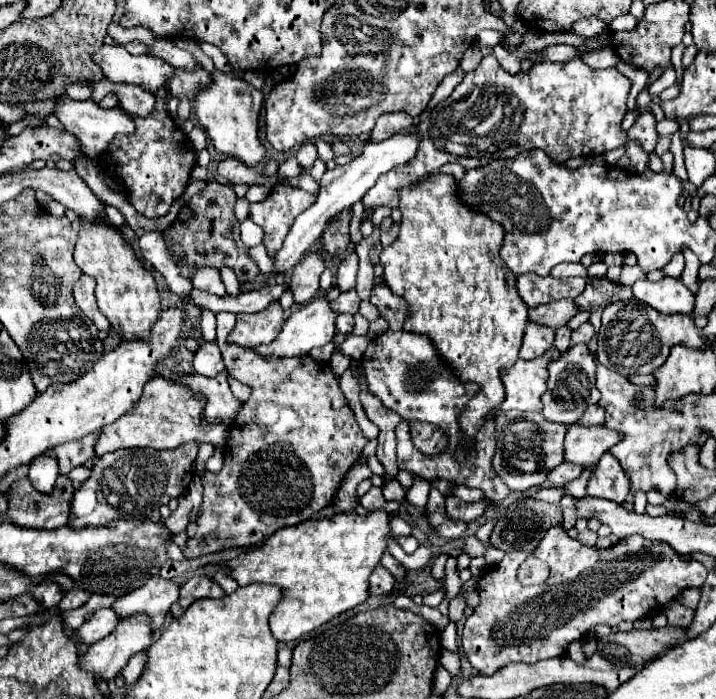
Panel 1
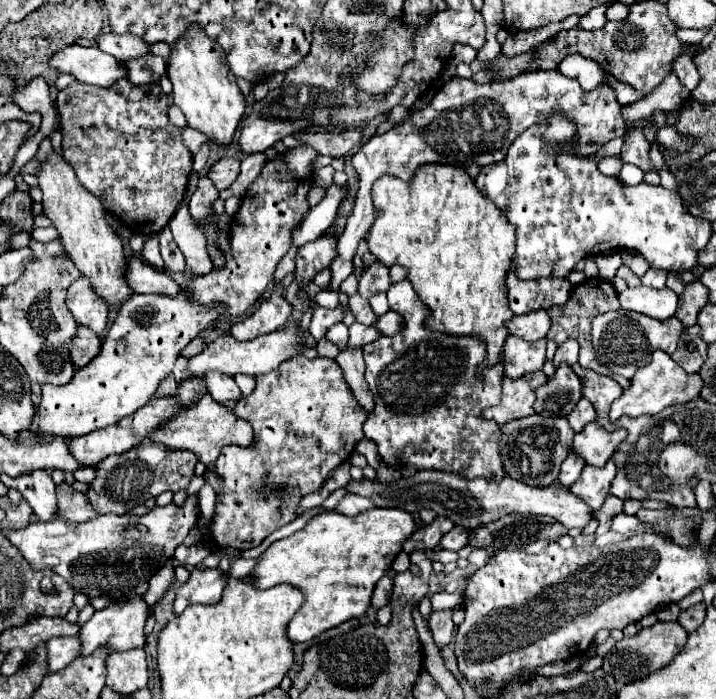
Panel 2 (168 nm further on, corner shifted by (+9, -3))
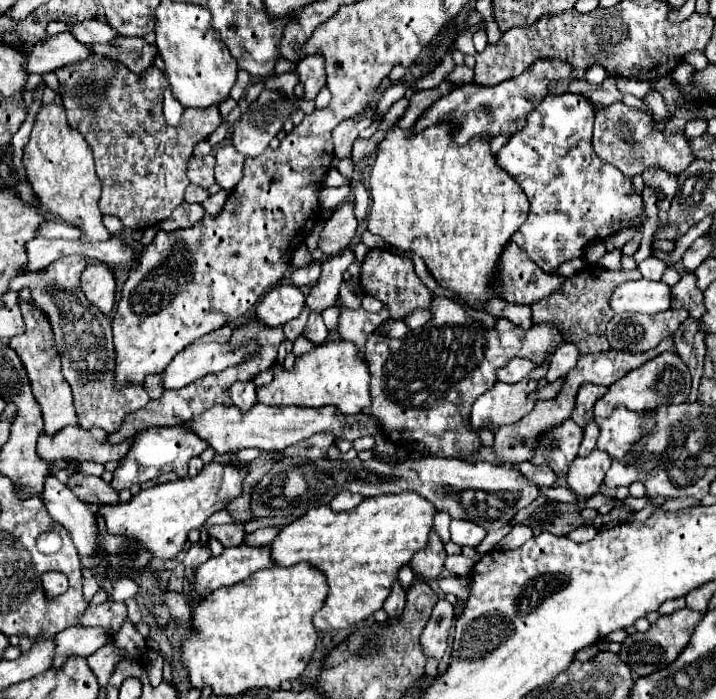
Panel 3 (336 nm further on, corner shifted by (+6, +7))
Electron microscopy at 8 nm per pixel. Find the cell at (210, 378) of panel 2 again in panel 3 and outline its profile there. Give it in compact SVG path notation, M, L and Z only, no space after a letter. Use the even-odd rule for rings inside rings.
M235 382L229 388L229 396L239 410L247 412L257 404L257 386L253 382Z

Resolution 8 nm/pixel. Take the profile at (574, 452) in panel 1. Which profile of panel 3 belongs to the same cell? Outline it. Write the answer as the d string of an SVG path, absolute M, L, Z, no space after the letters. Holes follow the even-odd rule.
M617 406L609 418L595 418L595 422L601 428L597 448L605 450L613 460L623 460L631 448L655 428L653 418L627 410L625 406Z

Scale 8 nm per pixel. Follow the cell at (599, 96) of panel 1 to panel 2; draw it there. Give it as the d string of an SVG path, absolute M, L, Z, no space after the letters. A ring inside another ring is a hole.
M530 70L510 80L496 80L490 84L476 84L472 78L454 76L436 92L426 108L418 110L414 116L408 116L402 124L394 126L382 136L374 134L358 148L358 152L352 154L352 166L358 172L360 188L354 210L348 216L342 236L338 238L338 254L330 264L330 288L338 290L340 282L354 270L352 256L356 254L358 242L368 234L370 224L378 216L370 188L380 176L396 176L404 182L410 182L416 176L416 170L426 164L466 168L470 164L488 166L502 162L520 132L534 124L546 124L556 112L568 116L578 128L576 142L570 146L576 156L592 156L608 140L620 138L626 132L620 104L616 102L614 90L606 82L586 92L578 80L566 78L558 70Z

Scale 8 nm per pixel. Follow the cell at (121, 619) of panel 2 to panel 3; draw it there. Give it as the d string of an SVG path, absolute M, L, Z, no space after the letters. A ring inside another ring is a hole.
M95 626L95 628L67 628L61 634L57 634L55 640L55 654L51 668L59 670L67 658L81 656L87 658L95 654L107 640L111 638L111 632Z

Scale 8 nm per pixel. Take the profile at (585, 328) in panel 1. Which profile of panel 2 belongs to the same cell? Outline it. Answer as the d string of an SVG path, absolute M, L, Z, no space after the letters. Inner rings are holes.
M568 338L566 344L560 344L558 350L556 350L556 356L554 356L554 364L558 366L560 362L566 362L570 366L574 366L578 362L578 350L580 350L580 344L576 338Z

